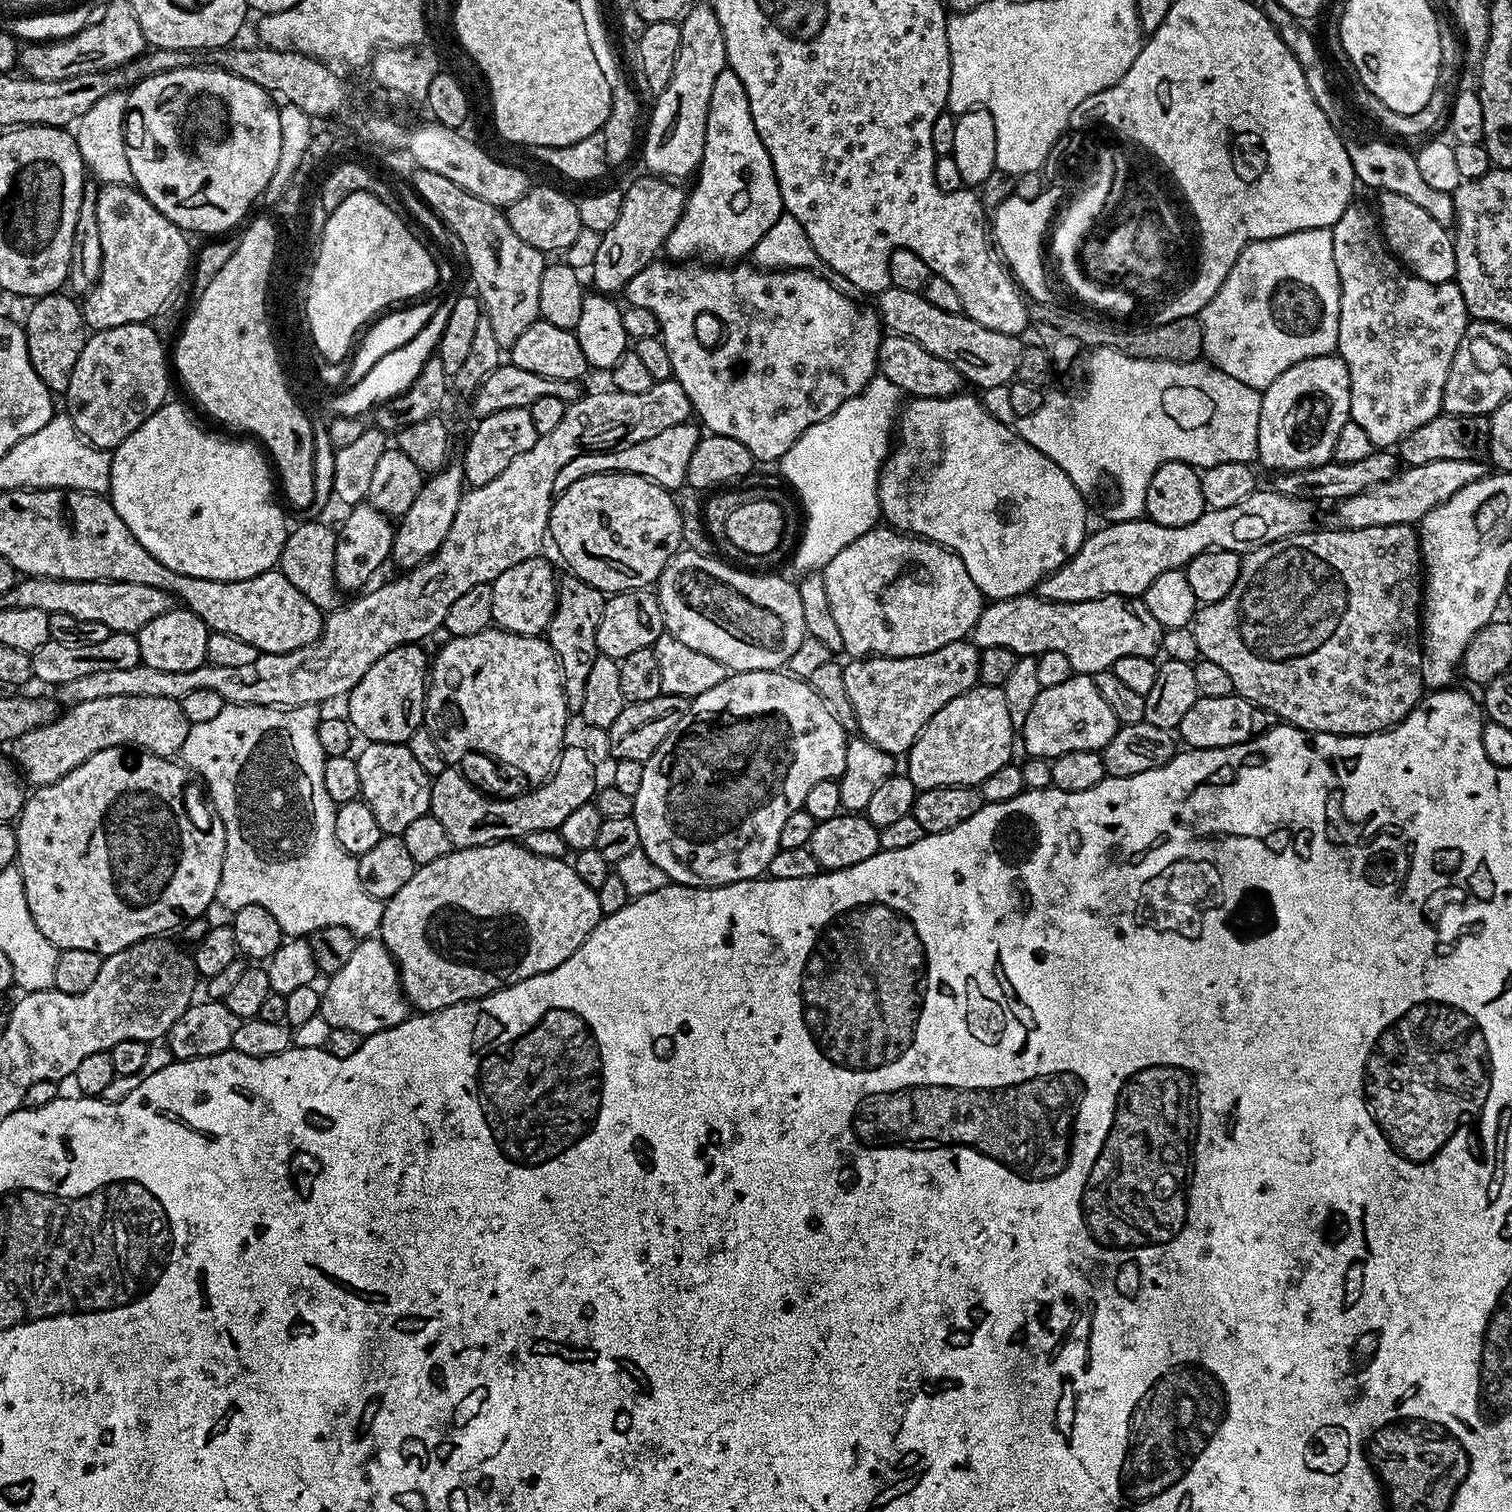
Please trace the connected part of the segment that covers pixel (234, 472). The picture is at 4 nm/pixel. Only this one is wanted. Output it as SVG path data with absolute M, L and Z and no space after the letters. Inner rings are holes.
M165 402L157 412L150 414L150 418L146 418L146 422L142 422L142 426L138 426L138 430L128 435L112 452L110 499L114 510L118 510L122 522L130 526L130 534L134 534L134 538L138 538L138 542L142 542L142 546L150 550L150 554L154 554L158 562L162 562L162 566L170 566L170 570L178 574L203 580L249 580L263 572L273 571L280 563L282 546L286 542L290 528L289 525L284 525L284 512L276 505L276 496L272 493L274 476L265 453L255 443L252 445L243 444L240 440L227 440L224 436L215 436L214 433L199 428L182 405L172 403Z

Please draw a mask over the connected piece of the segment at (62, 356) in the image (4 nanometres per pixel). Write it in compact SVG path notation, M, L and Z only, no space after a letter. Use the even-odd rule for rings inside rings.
M49 294L39 297L36 304L28 312L28 321L23 321L22 327L26 334L26 346L30 354L30 362L42 378L42 382L53 394L67 393L70 378L74 374L74 366L84 349L86 325L81 305L71 300L73 297L60 296L64 294Z

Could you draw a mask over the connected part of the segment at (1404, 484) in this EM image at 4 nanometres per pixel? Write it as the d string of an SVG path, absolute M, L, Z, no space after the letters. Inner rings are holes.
M1447 460L1426 462L1426 466L1408 466L1393 480L1382 482L1362 494L1339 501L1336 508L1336 524L1341 528L1369 528L1370 526L1419 525L1421 518L1430 514L1442 502L1454 498L1458 490L1478 482L1485 474L1480 460Z

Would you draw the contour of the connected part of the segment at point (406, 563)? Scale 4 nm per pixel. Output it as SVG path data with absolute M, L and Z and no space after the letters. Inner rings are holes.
M455 462L449 463L421 483L418 498L414 498L414 506L410 506L408 513L394 528L391 559L394 564L396 560L400 570L416 568L439 550L450 530L450 522L454 522L454 514L458 514L460 498L465 488L463 467Z

